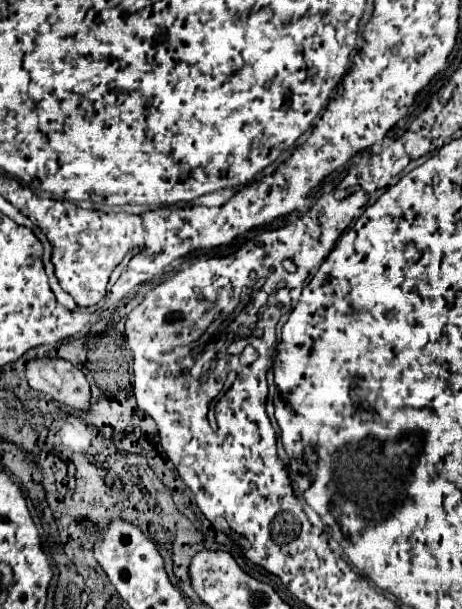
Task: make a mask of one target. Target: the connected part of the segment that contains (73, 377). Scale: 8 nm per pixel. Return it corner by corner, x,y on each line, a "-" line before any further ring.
38,358
28,364
28,384
68,408
90,410
90,384
84,374
60,358

